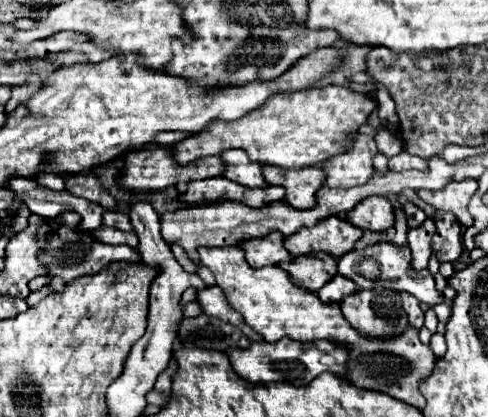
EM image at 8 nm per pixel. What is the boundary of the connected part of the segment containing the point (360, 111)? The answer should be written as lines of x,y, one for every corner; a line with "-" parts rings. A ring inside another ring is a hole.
327,85
321,89
303,89
293,93
271,95
259,109
247,113
235,121
209,123
207,129
173,145
177,163
187,165
199,157
221,155
227,149
239,147
247,151
249,159
263,165
277,165
285,169
301,169
319,165
329,157
343,153
351,145
351,135
357,127
367,123
367,115
375,109
375,103
349,87

